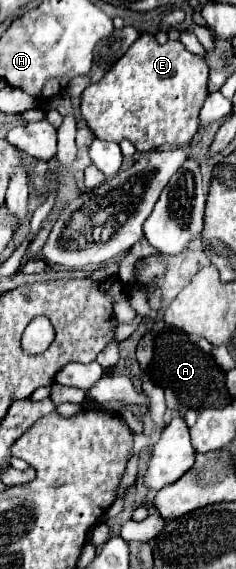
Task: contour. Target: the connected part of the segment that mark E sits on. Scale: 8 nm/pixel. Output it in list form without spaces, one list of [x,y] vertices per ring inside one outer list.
[[[141,34],[139,40],[121,56],[121,60],[99,80],[85,88],[81,94],[81,114],[87,126],[99,140],[121,142],[129,140],[139,152],[155,150],[161,144],[189,144],[199,128],[199,110],[207,98],[209,68],[205,60],[191,54],[179,40],[157,44],[153,34]]]

